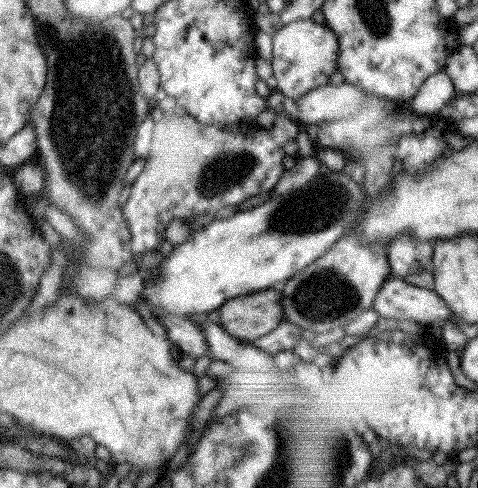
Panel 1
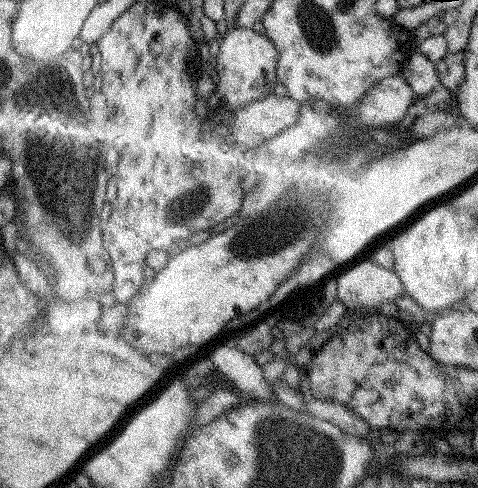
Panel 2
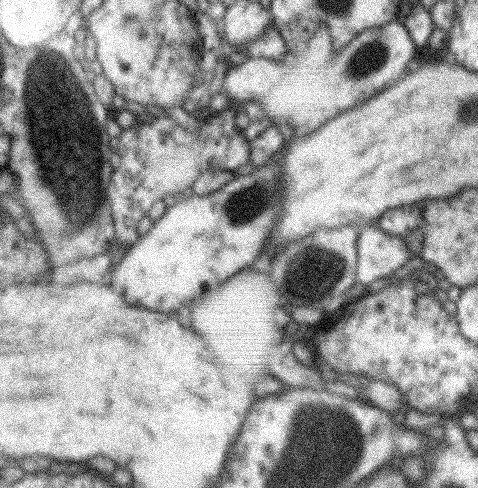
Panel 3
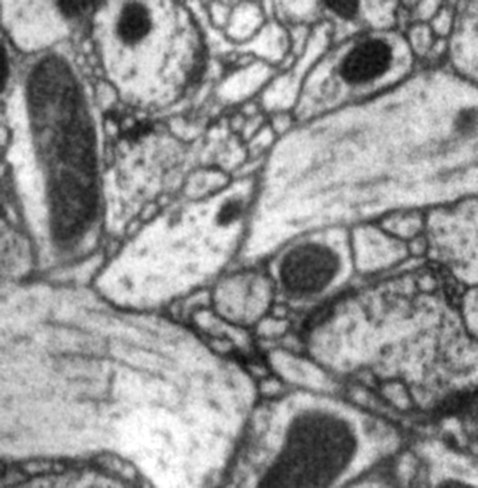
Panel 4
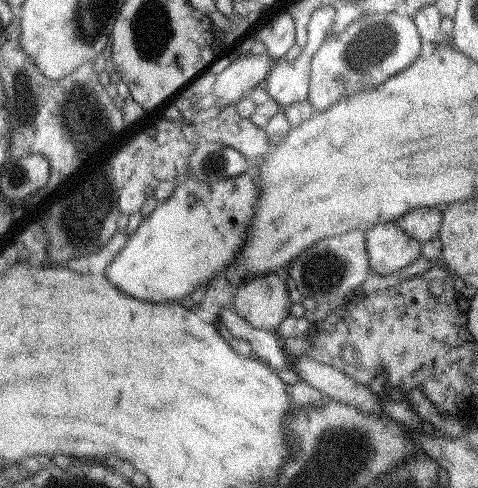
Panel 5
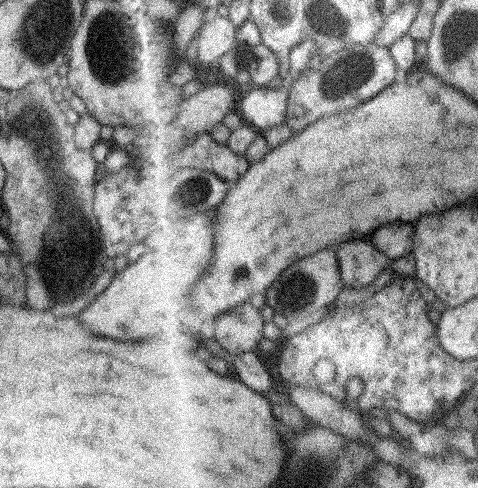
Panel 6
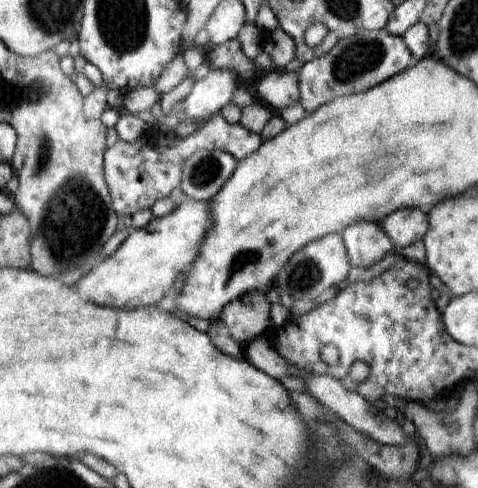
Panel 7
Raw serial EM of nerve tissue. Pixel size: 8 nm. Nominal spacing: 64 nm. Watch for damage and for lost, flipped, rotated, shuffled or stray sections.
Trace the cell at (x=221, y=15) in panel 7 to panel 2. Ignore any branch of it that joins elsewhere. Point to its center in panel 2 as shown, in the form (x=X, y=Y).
(x=245, y=68)

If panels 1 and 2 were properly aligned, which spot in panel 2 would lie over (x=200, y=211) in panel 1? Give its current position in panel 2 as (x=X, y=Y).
(x=173, y=243)

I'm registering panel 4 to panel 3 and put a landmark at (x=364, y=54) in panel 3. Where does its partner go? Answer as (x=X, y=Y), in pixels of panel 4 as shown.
(x=365, y=56)

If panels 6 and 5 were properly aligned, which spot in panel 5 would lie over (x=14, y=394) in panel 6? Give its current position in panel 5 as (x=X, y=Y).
(x=33, y=353)

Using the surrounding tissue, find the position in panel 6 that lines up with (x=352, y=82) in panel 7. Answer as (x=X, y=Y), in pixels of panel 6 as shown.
(x=339, y=98)

